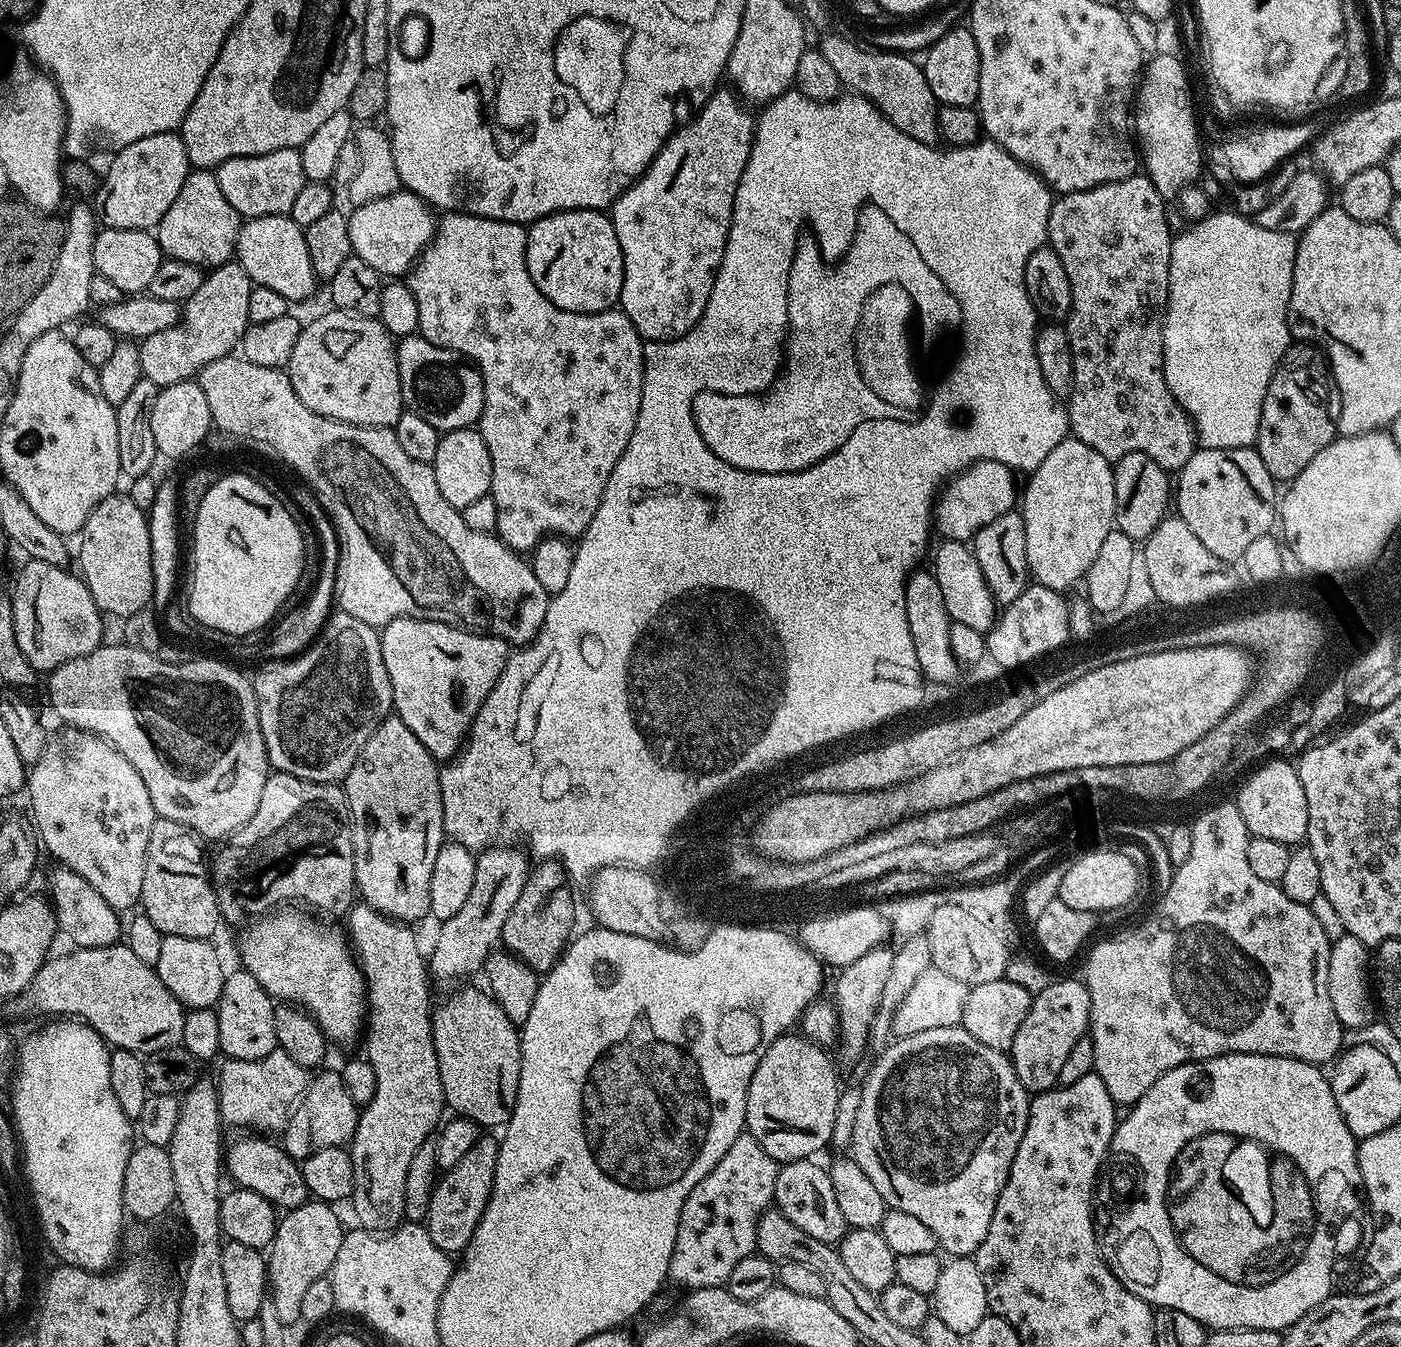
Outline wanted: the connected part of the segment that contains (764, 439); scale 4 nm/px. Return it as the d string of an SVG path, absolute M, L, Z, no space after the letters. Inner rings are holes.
M860 218L856 230L856 239L849 246L848 253L844 255L843 260L835 266L829 266L826 263L824 257L820 254L820 247L816 244L815 239L804 238L797 243L796 253L790 266L790 274L787 276L788 338L782 371L776 377L774 385L775 392L777 391L776 396L772 396L773 394L731 396L721 392L705 392L696 396L692 403L694 422L698 426L698 434L702 434L702 442L706 442L706 446L710 446L710 450L714 454L718 454L718 458L722 458L722 462L726 462L743 472L805 472L810 466L822 462L830 454L838 451L842 442L846 442L846 438L850 438L850 434L854 434L854 430L862 422L888 417L888 412L884 412L884 408L888 408L888 404L884 404L884 396L892 396L892 392L896 392L896 376L864 376L864 368L868 368L868 364L864 364L864 360L868 360L868 336L880 336L880 320L876 320L876 324L868 324L868 304L872 304L872 296L868 296L868 272L872 272L872 268L868 268L867 218Z

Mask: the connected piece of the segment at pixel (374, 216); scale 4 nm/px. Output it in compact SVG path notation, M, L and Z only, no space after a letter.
M399 190L380 200L355 207L348 216L347 230L353 255L356 255L368 266L373 266L376 272L386 278L398 278L405 275L415 264L415 260L424 251L425 246L432 240L435 232L436 218L431 207L420 197L407 190Z

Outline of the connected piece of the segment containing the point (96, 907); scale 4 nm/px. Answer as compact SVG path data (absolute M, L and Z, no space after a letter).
M56 866L56 869L52 872L52 877L48 880L48 892L47 895L50 897L52 909L56 911L57 929L59 929L63 935L65 932L65 934L73 940L71 943L75 945L75 947L97 948L98 946L110 946L121 939L121 913L117 911L117 909L112 908L110 902L106 902L106 898L102 898L102 894L98 894L98 890L94 890L94 886L90 886L90 882L86 882L86 878L82 878L74 870L63 866Z

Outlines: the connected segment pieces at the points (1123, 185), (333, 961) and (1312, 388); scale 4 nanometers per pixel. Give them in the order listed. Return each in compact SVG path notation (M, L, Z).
M1137 174L1118 182L1094 186L1085 192L1065 192L1057 195L1052 202L1048 219L1048 244L1056 251L1058 258L1062 258L1062 266L1066 266L1066 278L1070 278L1072 287L1072 311L1068 313L1066 321L1070 350L1074 358L1074 390L1066 401L1071 435L1075 439L1086 442L1090 450L1098 450L1098 454L1102 454L1102 458L1107 460L1115 462L1123 460L1124 456L1131 452L1141 452L1154 458L1154 462L1158 462L1158 466L1162 466L1165 472L1176 474L1186 466L1186 462L1190 462L1190 458L1196 453L1198 437L1191 418L1176 401L1174 394L1170 394L1164 381L1164 326L1161 317L1157 314L1163 313L1168 307L1170 250L1174 235L1174 229L1168 225L1168 212L1164 207L1166 207L1164 196L1158 194L1154 182L1150 182L1146 174Z
M288 910L273 911L243 929L243 971L254 974L273 1001L299 1006L315 1016L329 1041L348 1044L366 1024L366 981L353 949L341 929L340 933L319 924L324 923L319 919L284 911Z
M1281 366L1272 373L1266 398L1262 402L1262 418L1255 442L1266 470L1277 482L1290 482L1337 435L1333 413L1324 405L1324 392L1304 368Z

